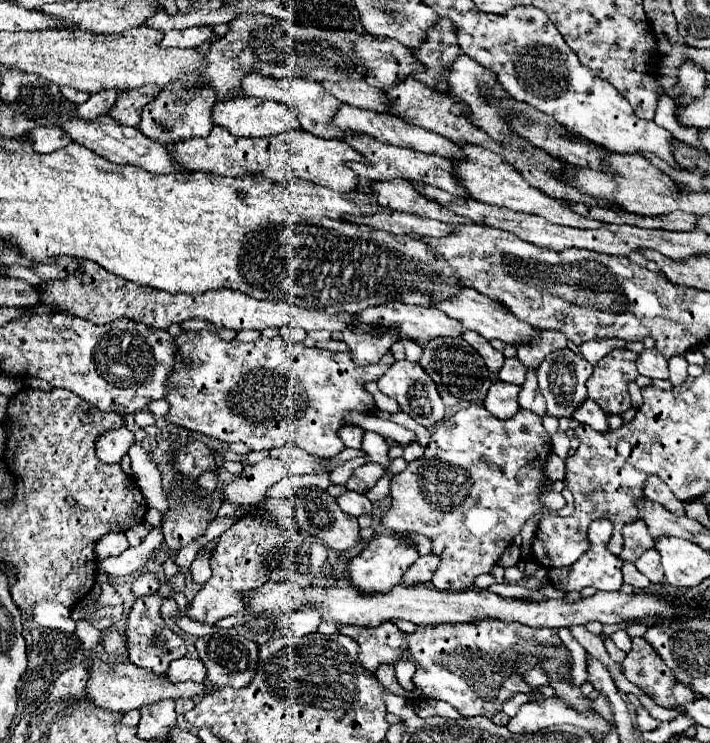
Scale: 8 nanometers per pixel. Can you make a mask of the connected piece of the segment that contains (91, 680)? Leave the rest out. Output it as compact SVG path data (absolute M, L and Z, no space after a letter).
M84 617L78 619L76 623L76 635L80 637L82 645L84 645L84 659L90 665L88 667L88 683L86 683L86 699L92 701L94 705L108 709L108 711L130 711L130 709L140 709L142 705L148 703L156 703L160 699L178 699L178 697L194 697L194 695L202 695L206 691L206 685L200 683L170 683L166 677L162 675L154 675L146 669L140 669L136 665L118 665L118 663L108 663L102 661L96 653L96 645L98 645L98 629Z

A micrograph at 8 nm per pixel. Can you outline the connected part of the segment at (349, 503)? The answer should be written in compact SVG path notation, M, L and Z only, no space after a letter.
M346 491L342 497L336 499L338 505L342 507L344 513L360 517L360 515L372 515L374 505L370 503L370 499L362 493L354 493L354 491Z

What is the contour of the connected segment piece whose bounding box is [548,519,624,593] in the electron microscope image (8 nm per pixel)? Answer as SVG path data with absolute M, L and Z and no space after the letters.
M596 519L590 523L590 531L588 531L588 541L590 541L590 549L586 551L586 555L582 555L578 559L578 563L572 563L570 567L558 567L558 569L548 569L548 581L552 587L570 593L570 591L582 591L584 587L594 587L596 591L620 591L622 587L622 561L612 555L606 549L606 543L610 541L612 535L612 523L608 519Z

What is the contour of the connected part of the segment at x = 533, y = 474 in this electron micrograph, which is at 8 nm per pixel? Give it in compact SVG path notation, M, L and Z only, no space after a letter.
M470 403L456 411L450 419L432 427L430 443L424 447L424 455L408 463L402 473L392 475L390 495L392 507L384 515L382 523L390 533L420 533L432 539L432 553L442 557L442 563L434 571L432 583L442 591L464 591L472 587L474 577L490 573L496 559L520 535L524 523L538 515L546 505L540 501L542 493L552 491L552 483L544 475L544 465L550 455L550 435L542 425L542 417L520 409L510 419L498 419L482 403Z

